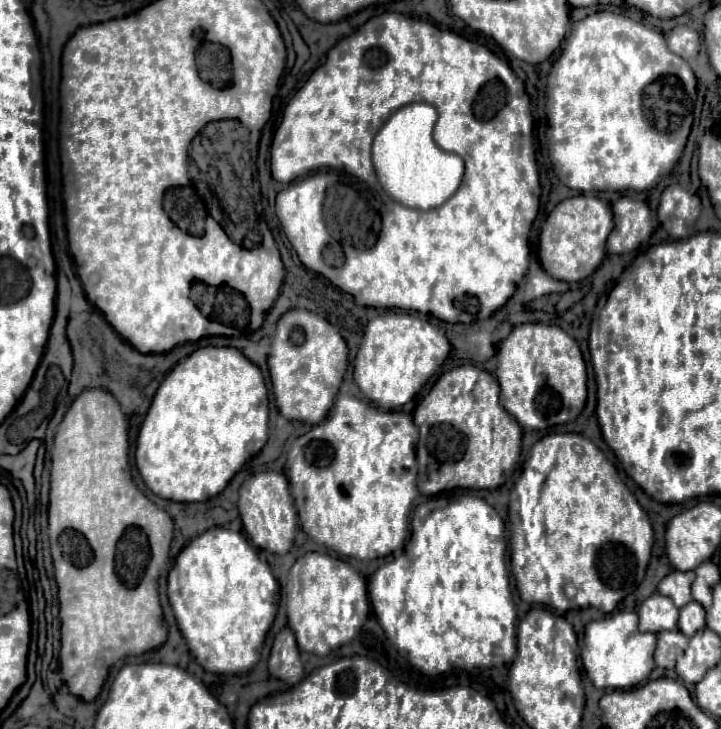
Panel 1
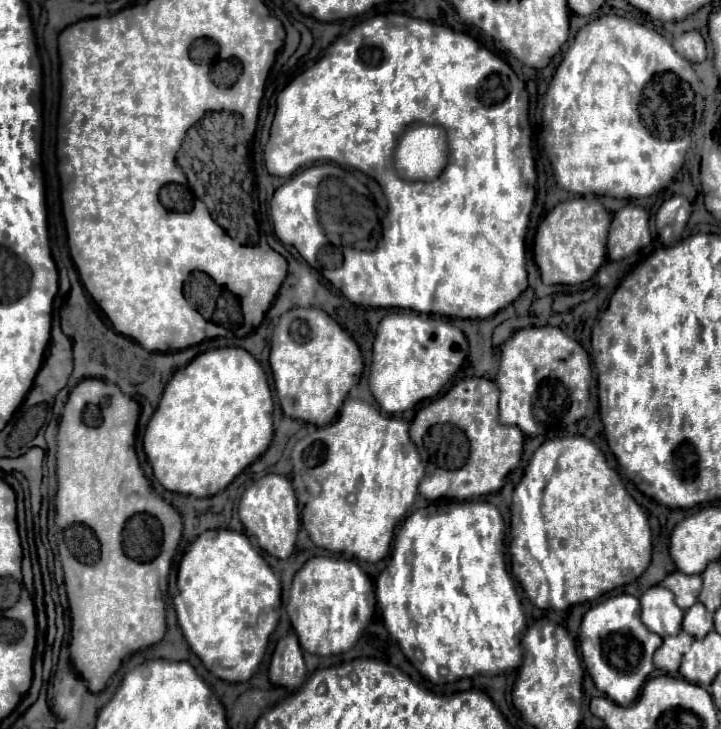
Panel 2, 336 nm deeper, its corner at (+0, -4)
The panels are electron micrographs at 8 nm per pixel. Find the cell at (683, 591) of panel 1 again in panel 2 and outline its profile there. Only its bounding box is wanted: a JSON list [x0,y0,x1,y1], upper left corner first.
[660,572,702,610]

